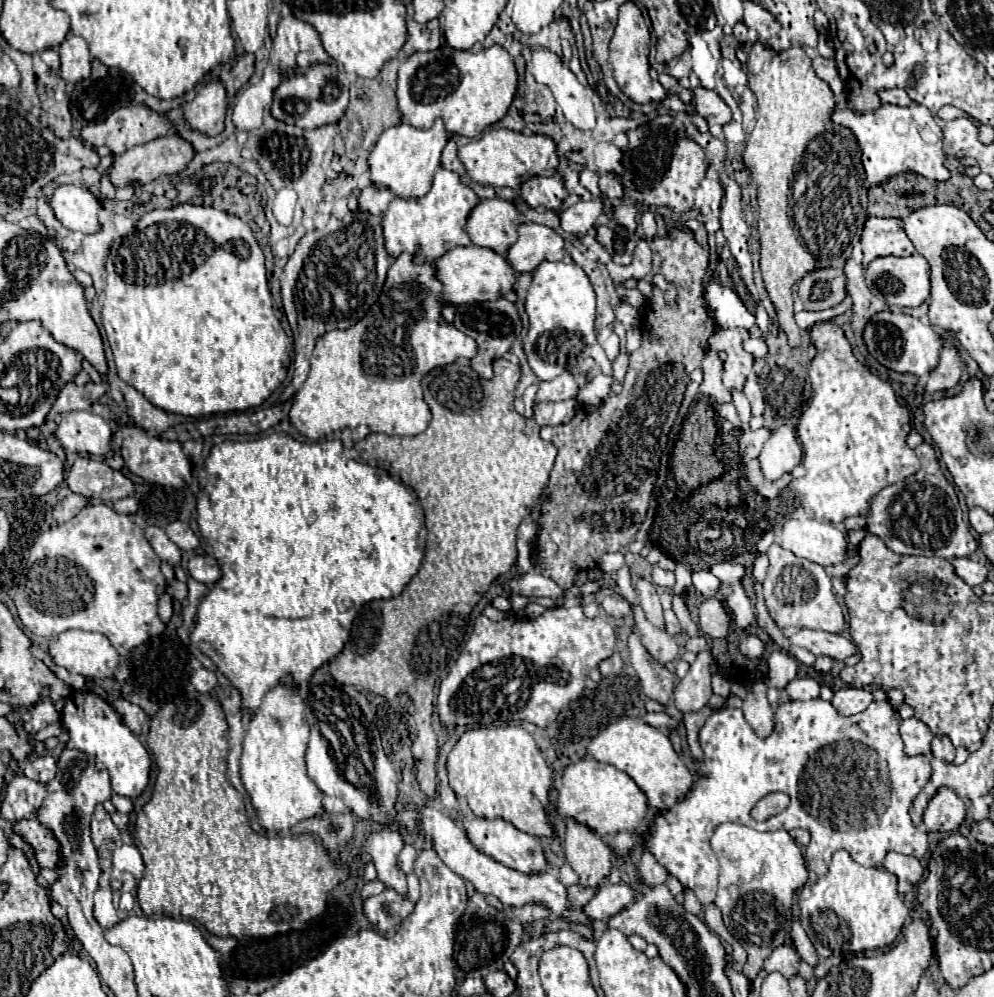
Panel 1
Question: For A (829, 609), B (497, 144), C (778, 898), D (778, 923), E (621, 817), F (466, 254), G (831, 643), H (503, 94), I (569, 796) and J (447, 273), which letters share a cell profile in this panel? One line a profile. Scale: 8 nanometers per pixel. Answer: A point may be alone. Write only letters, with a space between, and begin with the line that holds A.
A
B
C D
E I
F J
G
H

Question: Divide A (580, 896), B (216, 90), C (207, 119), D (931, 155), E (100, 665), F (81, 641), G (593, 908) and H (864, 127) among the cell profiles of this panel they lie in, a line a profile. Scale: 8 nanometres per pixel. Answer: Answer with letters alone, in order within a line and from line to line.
A
B C
D H
E F
G

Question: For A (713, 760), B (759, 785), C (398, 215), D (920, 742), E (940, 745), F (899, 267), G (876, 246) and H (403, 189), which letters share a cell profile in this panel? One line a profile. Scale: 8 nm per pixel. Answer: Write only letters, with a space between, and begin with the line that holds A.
A B
C
D
E
F
G
H

